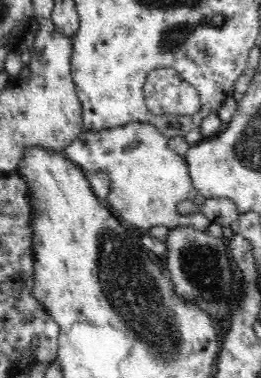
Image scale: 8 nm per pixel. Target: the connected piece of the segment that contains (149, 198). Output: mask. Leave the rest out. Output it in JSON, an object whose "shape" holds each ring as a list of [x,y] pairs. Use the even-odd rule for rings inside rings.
{"shape":[[[132,122],[97,132],[84,130],[62,152],[89,180],[94,173],[105,171],[108,174],[108,208],[125,225],[136,225],[141,231],[159,225],[169,230],[190,226],[206,231],[213,222],[201,211],[182,215],[176,210],[176,205],[182,201],[204,205],[207,197],[194,187],[186,158],[170,149],[168,138],[152,124]]]}

